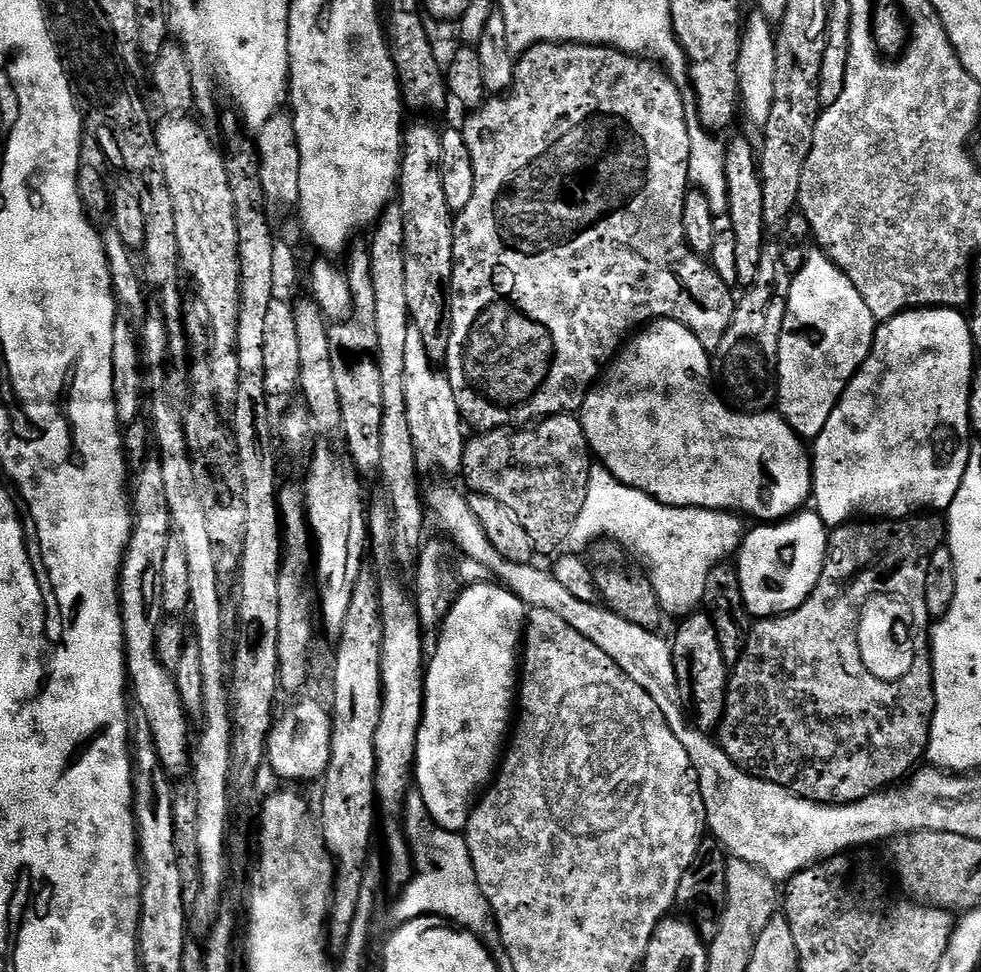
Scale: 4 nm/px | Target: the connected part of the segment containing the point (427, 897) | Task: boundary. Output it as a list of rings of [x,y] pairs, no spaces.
[[[415,790],[409,791],[402,816],[408,819],[406,836],[414,849],[414,875],[403,885],[401,892],[404,893],[392,904],[395,923],[402,925],[419,916],[439,916],[445,921],[467,928],[489,946],[499,945],[500,930],[496,927],[492,908],[476,881],[467,839],[461,833],[437,828],[428,817],[419,792]]]

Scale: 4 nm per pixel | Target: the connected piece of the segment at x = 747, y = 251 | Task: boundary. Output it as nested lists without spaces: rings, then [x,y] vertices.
[[[736,140],[727,145],[724,157],[724,173],[728,187],[728,210],[730,222],[734,222],[734,238],[736,247],[736,268],[738,278],[736,284],[741,289],[749,288],[758,275],[758,262],[762,262],[762,250],[766,243],[766,225],[762,214],[762,186],[760,185],[760,170],[758,156],[751,144],[746,140]]]

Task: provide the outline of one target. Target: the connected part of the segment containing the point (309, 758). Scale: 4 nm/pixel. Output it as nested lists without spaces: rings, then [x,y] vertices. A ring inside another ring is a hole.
[[[300,700],[284,713],[277,715],[268,734],[266,764],[276,776],[284,780],[316,780],[326,774],[330,766],[330,734],[332,718],[327,707],[316,700]]]

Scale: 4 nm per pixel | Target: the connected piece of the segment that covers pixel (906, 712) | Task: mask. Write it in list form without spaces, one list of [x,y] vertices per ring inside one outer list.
[[[917,514],[902,520],[877,519],[875,522],[849,522],[841,524],[839,528],[831,529],[824,569],[812,595],[806,598],[806,602],[802,602],[802,606],[798,606],[792,612],[757,619],[748,629],[748,641],[738,662],[731,665],[728,696],[724,700],[724,717],[721,718],[718,725],[718,733],[720,732],[718,743],[724,753],[743,772],[749,772],[750,775],[757,776],[760,780],[768,780],[772,784],[782,786],[786,791],[793,792],[795,796],[813,800],[815,804],[853,804],[872,795],[873,792],[887,789],[889,786],[903,781],[925,759],[930,738],[930,726],[932,725],[934,703],[932,692],[912,690],[914,694],[910,698],[910,706],[906,706],[906,702],[900,700],[896,690],[892,696],[892,690],[886,688],[888,681],[884,681],[883,685],[872,682],[874,675],[870,674],[865,663],[862,662],[861,651],[856,644],[856,637],[852,634],[852,628],[856,628],[856,604],[860,604],[860,596],[864,596],[864,592],[868,592],[868,588],[884,588],[884,592],[912,592],[912,596],[920,596],[920,584],[926,584],[926,569],[928,561],[932,559],[932,551],[941,547],[945,540],[945,521],[932,514]]]

